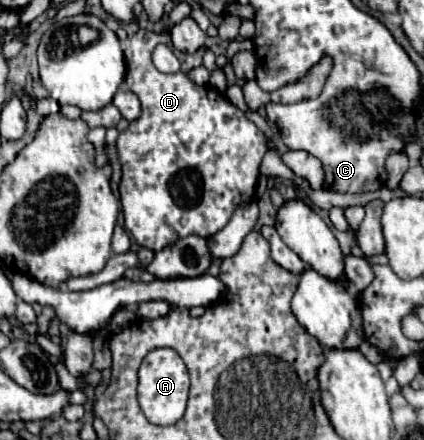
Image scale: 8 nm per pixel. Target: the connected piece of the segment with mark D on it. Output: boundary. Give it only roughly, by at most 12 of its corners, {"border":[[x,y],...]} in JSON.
{"border":[[139,29],[119,133],[125,227],[153,251],[253,199],[265,135]]}

